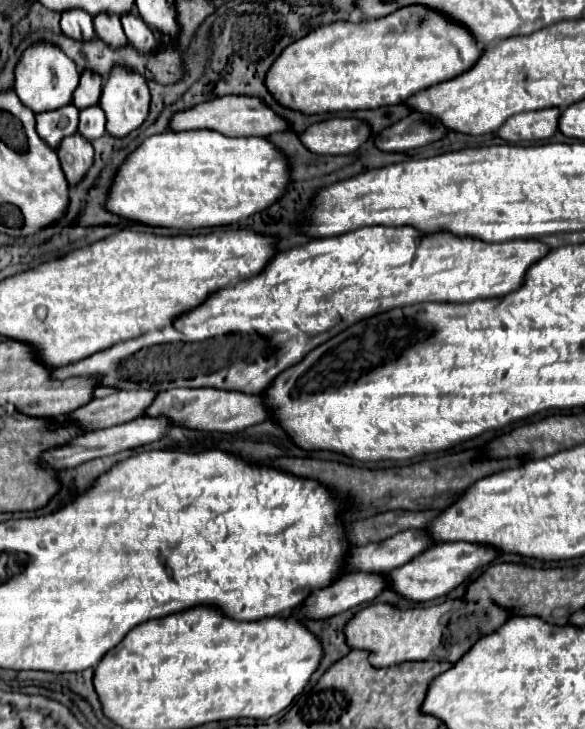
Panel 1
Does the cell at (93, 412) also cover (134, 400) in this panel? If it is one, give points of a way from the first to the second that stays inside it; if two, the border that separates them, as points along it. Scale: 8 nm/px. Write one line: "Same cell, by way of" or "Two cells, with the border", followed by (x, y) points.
Same cell, by way of (99, 415)

